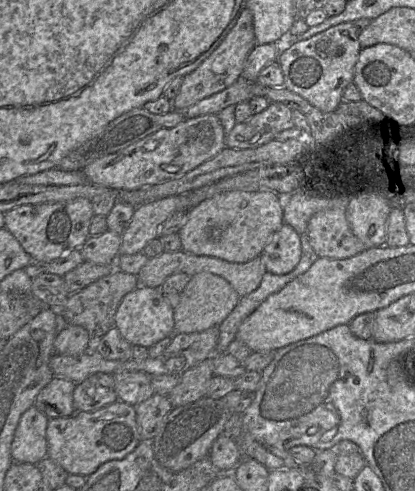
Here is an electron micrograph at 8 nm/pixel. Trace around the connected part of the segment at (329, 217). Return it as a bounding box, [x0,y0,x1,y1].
[307,208,366,259]

